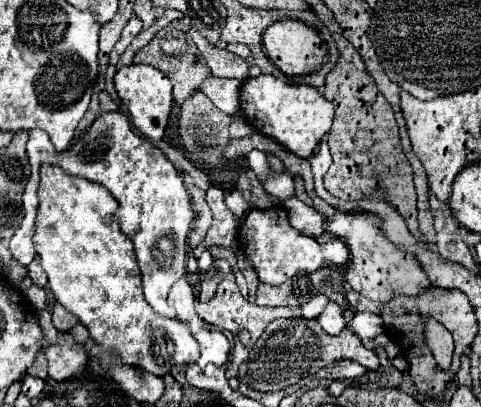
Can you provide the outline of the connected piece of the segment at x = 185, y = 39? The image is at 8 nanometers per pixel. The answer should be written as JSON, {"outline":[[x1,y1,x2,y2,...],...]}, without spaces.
{"outline":[[173,20,169,26,159,30,155,34,155,38,135,54,133,64,149,64,149,66,161,70,163,74,167,74,169,80,173,82,173,96,175,96,177,106,181,106,193,92,197,92,199,86,203,84,203,80,207,80,211,76,209,68,205,66,205,60,201,58,191,34,189,34,189,24,181,22,181,20]]}

